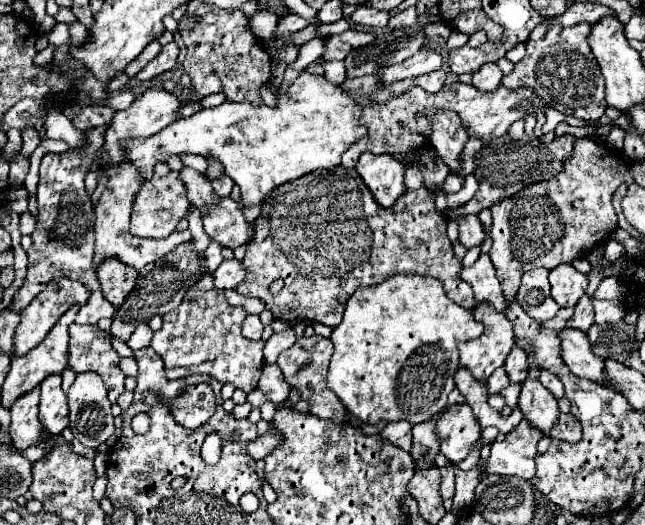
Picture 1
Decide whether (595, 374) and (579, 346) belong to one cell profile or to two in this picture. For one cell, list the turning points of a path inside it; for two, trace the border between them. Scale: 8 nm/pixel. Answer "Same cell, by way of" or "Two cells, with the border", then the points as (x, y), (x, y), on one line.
Same cell, by way of (592, 360)

